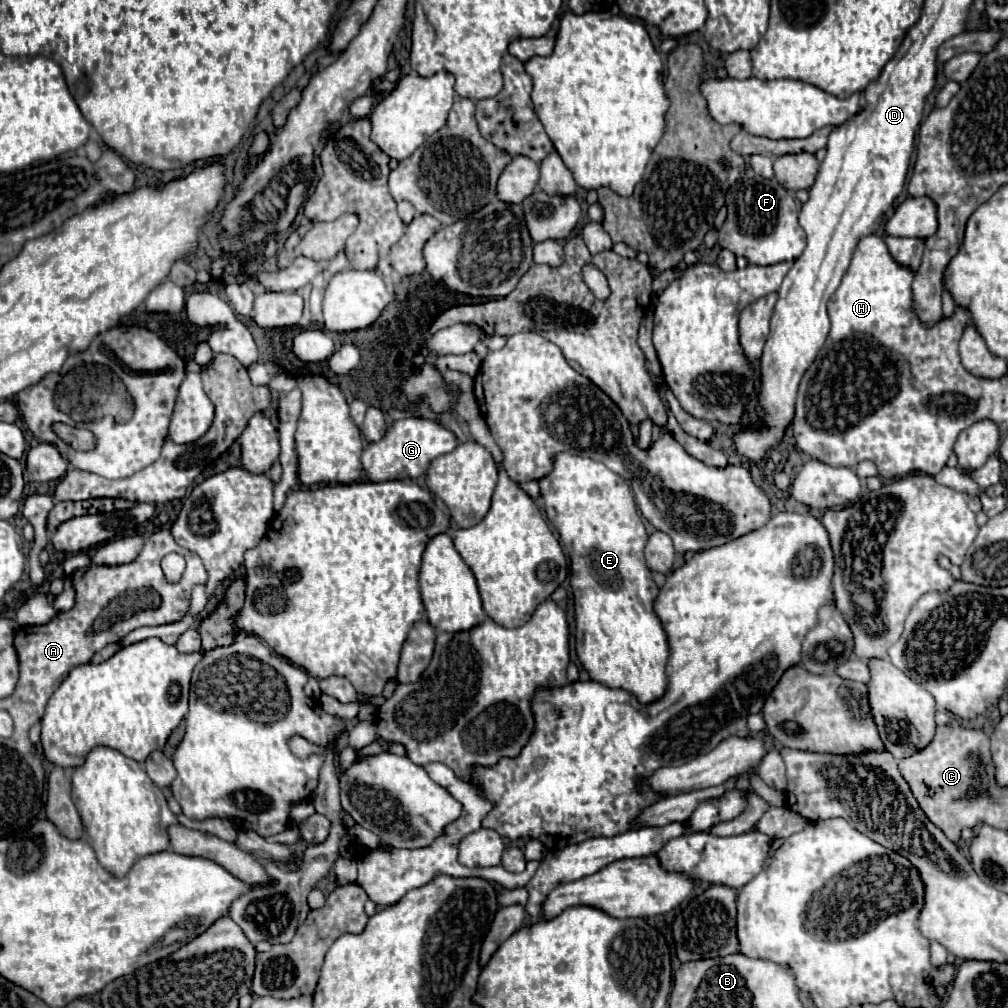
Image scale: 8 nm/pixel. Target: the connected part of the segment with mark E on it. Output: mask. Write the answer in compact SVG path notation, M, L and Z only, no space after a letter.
M560 452L554 458L552 472L538 484L548 522L558 530L560 540L570 556L570 586L576 614L576 654L582 666L588 670L592 680L598 680L608 688L624 688L636 694L636 698L640 698L644 704L660 698L668 684L666 662L670 650L668 638L652 608L658 588L644 562L648 534L638 518L634 494L628 482L616 472L608 470L602 462Z

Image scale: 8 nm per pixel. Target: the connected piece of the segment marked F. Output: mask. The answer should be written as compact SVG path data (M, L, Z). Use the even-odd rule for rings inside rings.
M750 176L740 180L730 198L726 200L728 218L720 228L720 246L744 256L750 264L770 266L778 262L796 260L806 246L806 234L798 224L798 204L794 196L780 186L774 178L766 180L762 176Z

